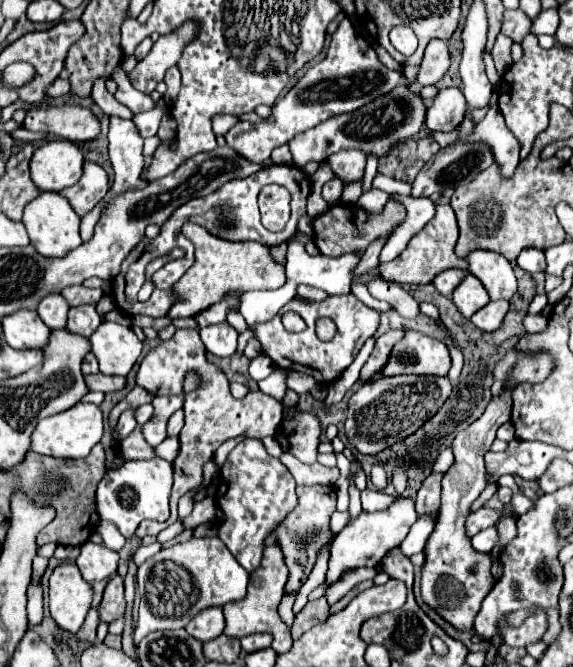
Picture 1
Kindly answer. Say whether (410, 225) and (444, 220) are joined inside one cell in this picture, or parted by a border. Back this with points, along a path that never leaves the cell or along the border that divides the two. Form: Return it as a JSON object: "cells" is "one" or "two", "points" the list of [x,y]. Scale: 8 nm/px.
{"cells":"two","points":[[380,263],[392,262],[403,253],[411,238],[418,231],[421,231],[427,222],[430,222],[435,217],[437,205]]}

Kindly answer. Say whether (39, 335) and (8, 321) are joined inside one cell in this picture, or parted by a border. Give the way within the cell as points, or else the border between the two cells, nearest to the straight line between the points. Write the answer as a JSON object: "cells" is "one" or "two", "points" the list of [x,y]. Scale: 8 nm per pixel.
{"cells":"one","points":[[23,335]]}

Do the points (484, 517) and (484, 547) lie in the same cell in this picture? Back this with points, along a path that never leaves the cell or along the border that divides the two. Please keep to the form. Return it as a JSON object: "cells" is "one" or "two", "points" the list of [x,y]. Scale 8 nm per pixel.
{"cells":"two","points":[[471,539],[473,536],[476,536],[479,532],[481,532],[481,530],[493,527]]}

